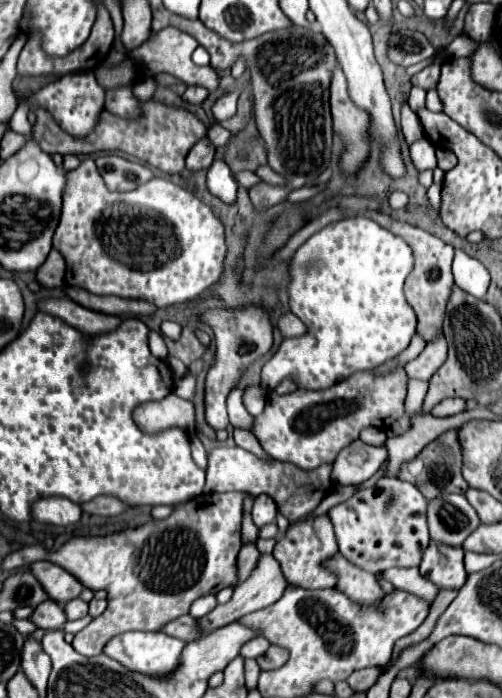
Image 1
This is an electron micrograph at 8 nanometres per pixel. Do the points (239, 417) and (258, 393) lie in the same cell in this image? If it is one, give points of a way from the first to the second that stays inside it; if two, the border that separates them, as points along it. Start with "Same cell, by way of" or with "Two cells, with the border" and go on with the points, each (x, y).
Two cells, with the border (245, 389), (245, 393), (243, 396), (244, 405), (246, 406), (246, 409), (255, 418)

